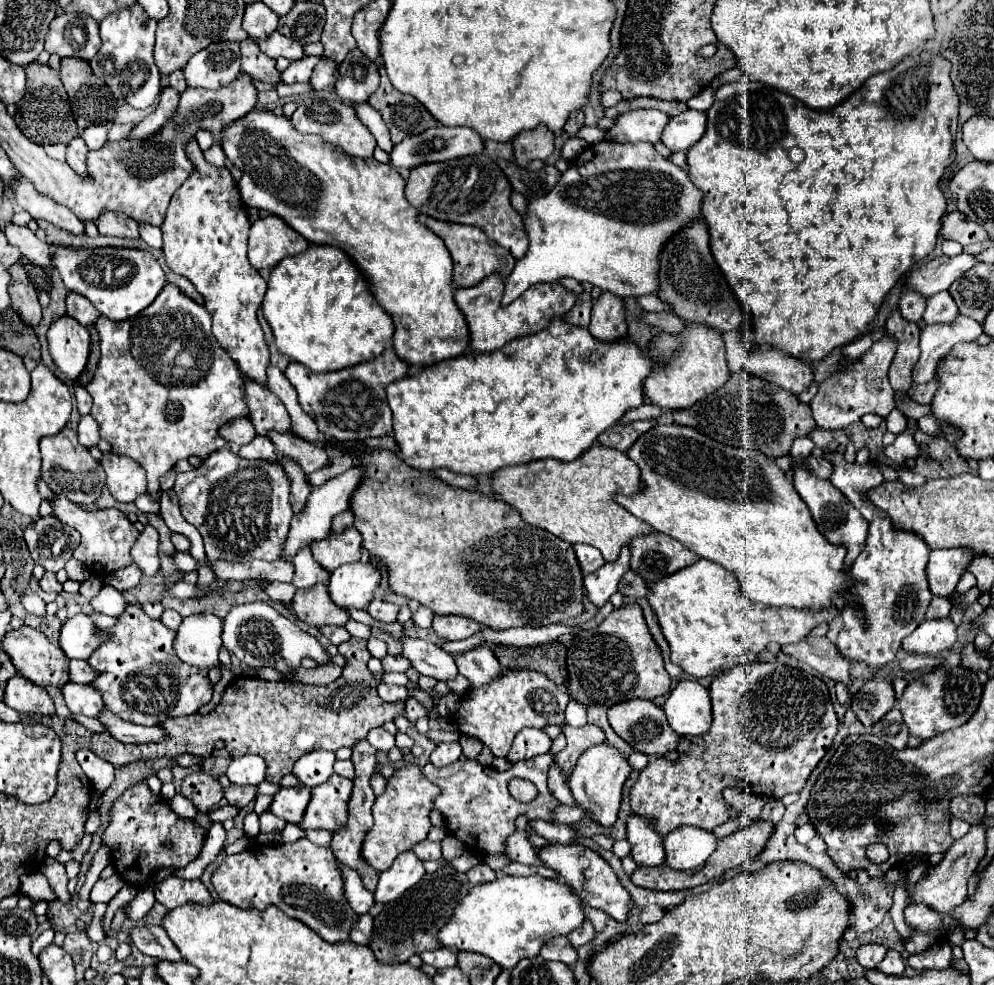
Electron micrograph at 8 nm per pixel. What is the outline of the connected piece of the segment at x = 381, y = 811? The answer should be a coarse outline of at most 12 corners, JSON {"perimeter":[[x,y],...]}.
{"perimeter":[[395,770],[361,846],[375,872],[427,838],[439,788]]}

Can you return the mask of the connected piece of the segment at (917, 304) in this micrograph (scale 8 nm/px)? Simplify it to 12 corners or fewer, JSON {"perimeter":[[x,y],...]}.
{"perimeter":[[903,292],[899,300],[901,316],[919,322],[925,300],[917,292]]}

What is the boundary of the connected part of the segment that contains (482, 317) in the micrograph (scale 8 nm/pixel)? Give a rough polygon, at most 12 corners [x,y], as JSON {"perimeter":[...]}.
{"perimeter":[[497,276],[455,290],[471,352],[563,318],[577,294],[557,282],[527,288],[501,306]]}

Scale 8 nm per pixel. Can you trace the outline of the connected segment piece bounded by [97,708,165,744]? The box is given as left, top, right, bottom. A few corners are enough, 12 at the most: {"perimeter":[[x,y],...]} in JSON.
{"perimeter":[[107,708],[97,714],[105,730],[125,744],[161,740],[159,726],[135,726]]}

